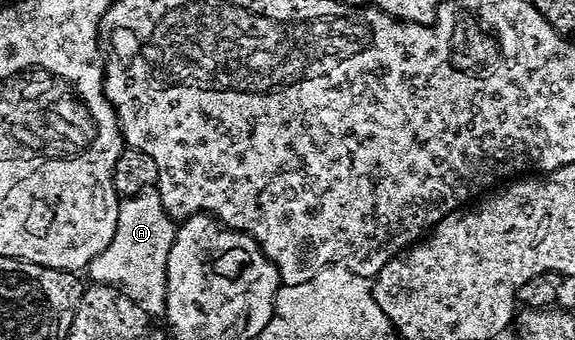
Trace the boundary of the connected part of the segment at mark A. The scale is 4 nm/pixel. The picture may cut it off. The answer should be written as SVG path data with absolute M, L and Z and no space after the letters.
M156 189L145 190L130 198L120 199L119 220L111 244L91 260L87 267L88 281L98 286L115 286L132 302L144 306L150 315L164 315L167 256L177 235L175 220L163 208Z

